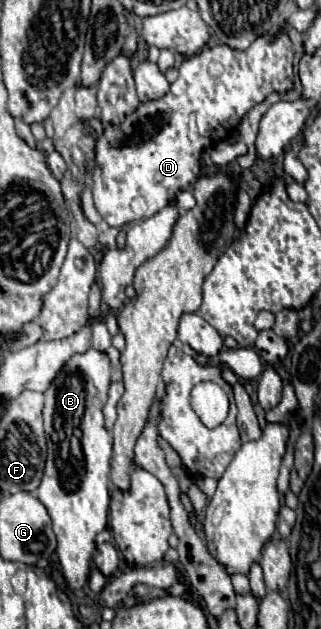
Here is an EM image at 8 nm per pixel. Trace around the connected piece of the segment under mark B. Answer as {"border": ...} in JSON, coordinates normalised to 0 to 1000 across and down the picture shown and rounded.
{"border":[[[280,552],[255,564],[224,564],[174,596],[137,631],[137,692],[150,707],[143,742],[112,790],[143,806],[181,854],[181,886],[218,936],[249,936],[274,924],[299,851],[330,841],[343,803],[343,730],[349,688],[324,679],[324,644],[349,609],[343,571],[324,558]]]}

